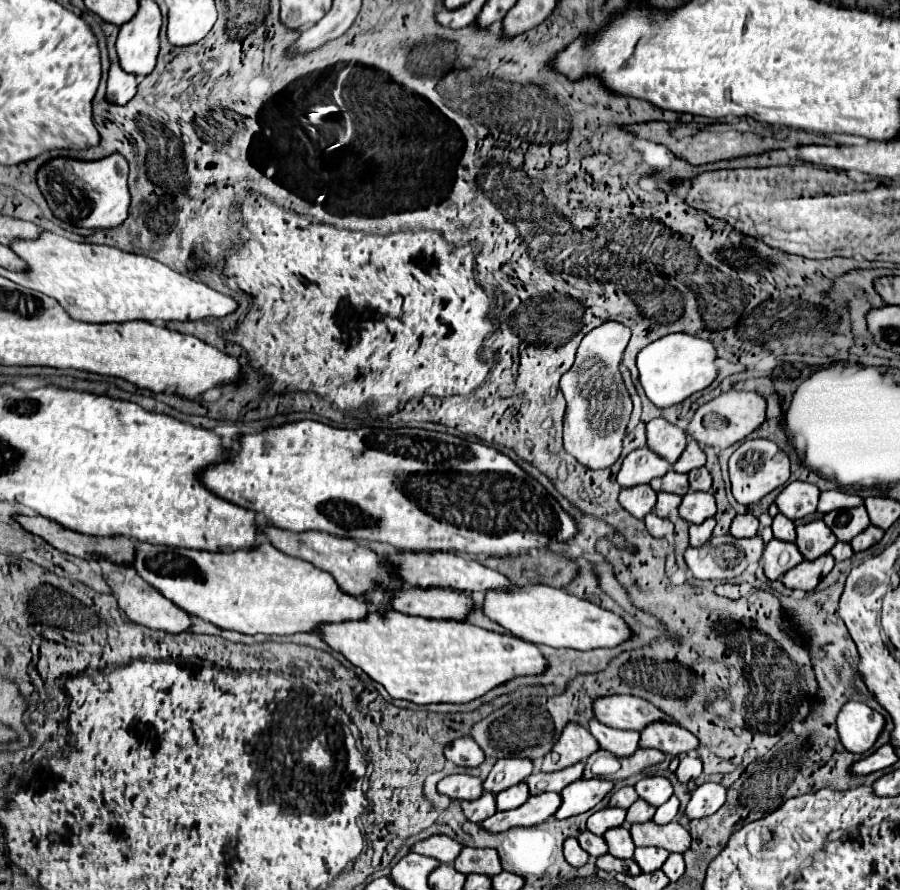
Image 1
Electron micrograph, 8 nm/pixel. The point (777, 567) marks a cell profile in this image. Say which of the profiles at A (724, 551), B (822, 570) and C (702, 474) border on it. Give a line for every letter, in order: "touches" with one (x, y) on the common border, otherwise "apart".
A: touches (762, 551)
B: touches (793, 567)
C: apart

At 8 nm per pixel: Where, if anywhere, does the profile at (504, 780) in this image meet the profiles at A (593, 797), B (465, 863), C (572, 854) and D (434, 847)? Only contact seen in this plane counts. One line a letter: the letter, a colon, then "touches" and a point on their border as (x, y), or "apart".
A: apart
B: apart
C: apart
D: apart

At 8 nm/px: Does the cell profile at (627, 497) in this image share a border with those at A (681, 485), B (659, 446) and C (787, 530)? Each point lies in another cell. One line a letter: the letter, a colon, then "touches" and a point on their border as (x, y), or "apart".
A: touches (653, 488)
B: apart
C: apart

